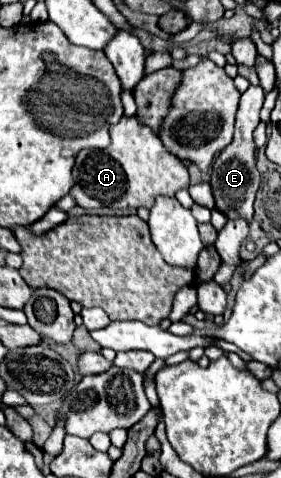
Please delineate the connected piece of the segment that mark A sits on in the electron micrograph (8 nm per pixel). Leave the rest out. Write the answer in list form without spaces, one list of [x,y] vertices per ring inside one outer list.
[[[123,116],[117,124],[109,128],[111,144],[103,150],[85,148],[77,154],[73,166],[75,186],[71,196],[81,208],[151,208],[157,196],[175,196],[177,190],[189,186],[189,172],[185,164],[169,154],[157,134],[149,130],[139,118]]]

